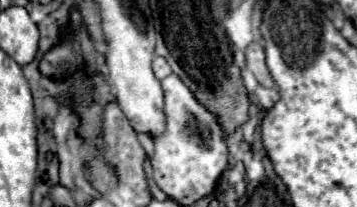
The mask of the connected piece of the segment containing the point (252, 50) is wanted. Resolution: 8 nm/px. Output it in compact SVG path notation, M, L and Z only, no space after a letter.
M251 43L245 49L245 59L247 59L247 69L255 75L255 79L263 85L263 87L275 87L275 81L265 65L265 51L261 47L261 43Z

